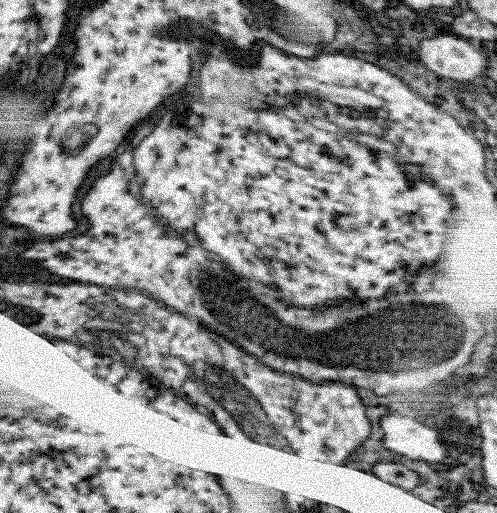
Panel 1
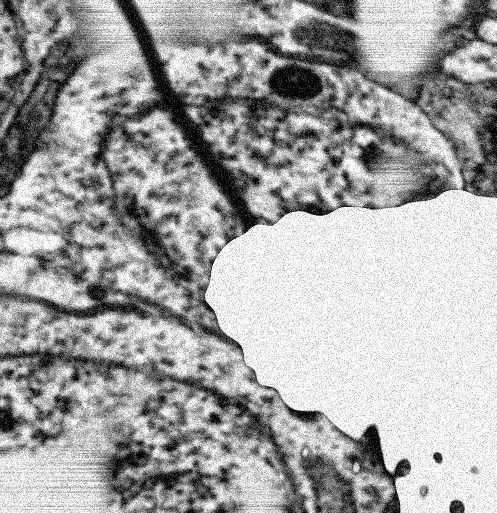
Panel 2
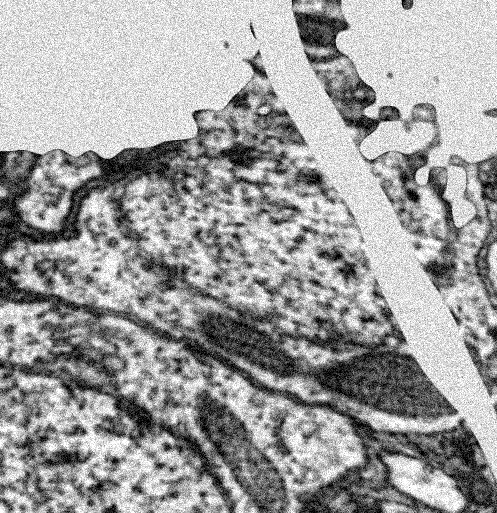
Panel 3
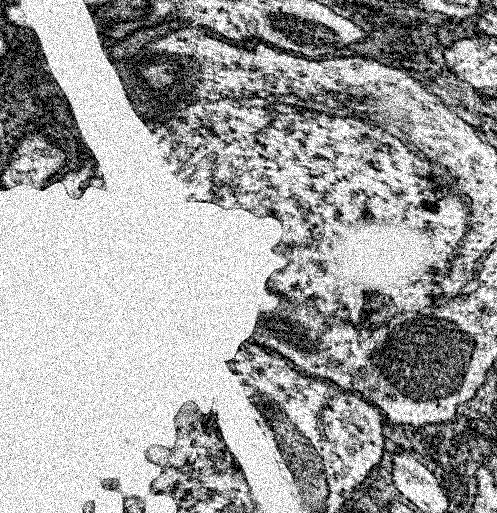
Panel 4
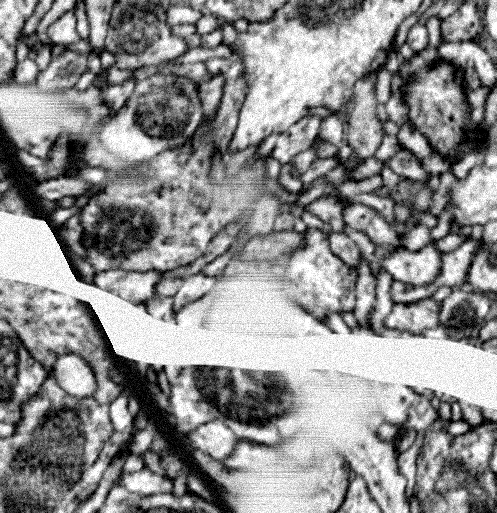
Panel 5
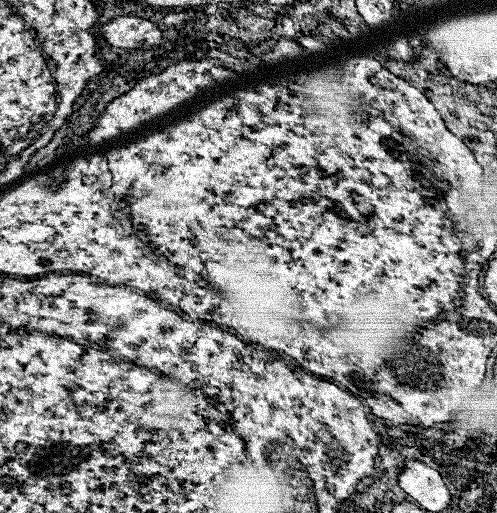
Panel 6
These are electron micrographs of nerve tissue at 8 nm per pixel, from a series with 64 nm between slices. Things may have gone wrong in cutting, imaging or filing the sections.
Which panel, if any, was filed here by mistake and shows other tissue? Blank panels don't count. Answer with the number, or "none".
5

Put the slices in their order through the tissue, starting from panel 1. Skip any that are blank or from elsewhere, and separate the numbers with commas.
1, 3, 4, 6, 2

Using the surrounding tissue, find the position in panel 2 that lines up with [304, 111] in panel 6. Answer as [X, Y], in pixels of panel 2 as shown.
[278, 133]

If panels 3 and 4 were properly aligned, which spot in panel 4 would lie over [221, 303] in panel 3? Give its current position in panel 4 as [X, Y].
[272, 281]

